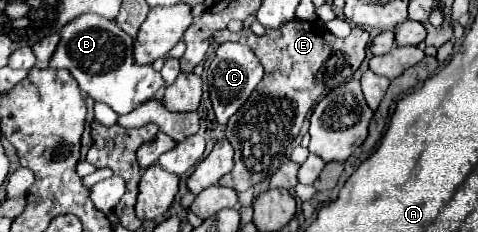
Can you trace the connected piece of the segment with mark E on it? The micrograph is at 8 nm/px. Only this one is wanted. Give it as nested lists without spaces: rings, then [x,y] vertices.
[[[295,18],[279,30],[267,30],[263,36],[255,36],[251,30],[221,30],[213,34],[213,40],[217,44],[231,40],[249,46],[265,68],[263,82],[259,82],[255,94],[247,98],[225,126],[225,138],[235,150],[235,166],[219,184],[229,186],[235,192],[245,192],[265,178],[271,178],[271,174],[289,160],[311,106],[335,86],[351,80],[365,60],[369,34],[355,26],[347,38],[335,38],[321,22],[303,22]]]

